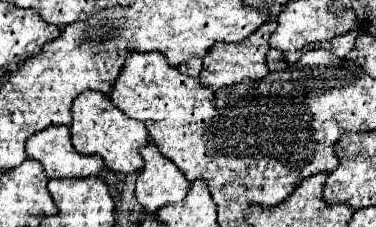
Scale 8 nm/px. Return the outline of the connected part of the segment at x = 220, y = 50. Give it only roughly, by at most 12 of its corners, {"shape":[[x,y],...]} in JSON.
{"shape":[[266,21],[240,43],[216,43],[200,81],[220,89],[268,75]]}

